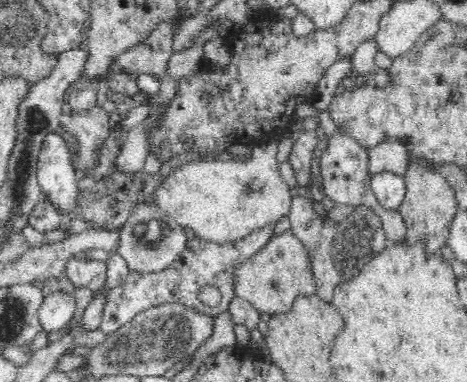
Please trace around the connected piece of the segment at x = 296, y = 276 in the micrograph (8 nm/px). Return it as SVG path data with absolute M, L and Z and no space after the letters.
M291 228L276 235L257 253L237 267L235 295L249 301L259 312L274 313L290 307L298 293L315 291L306 248Z

